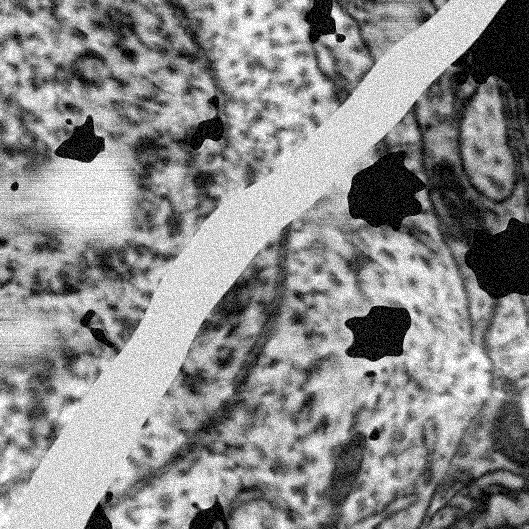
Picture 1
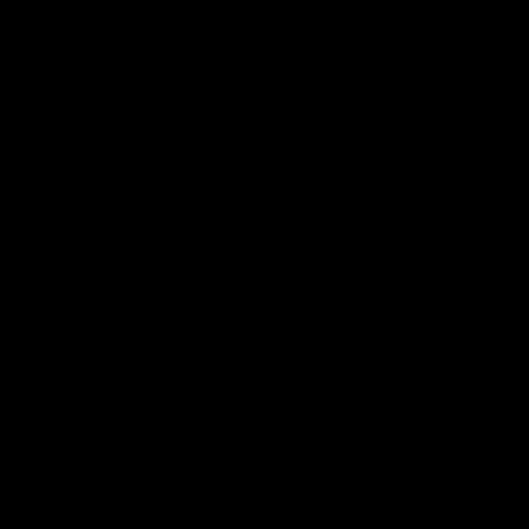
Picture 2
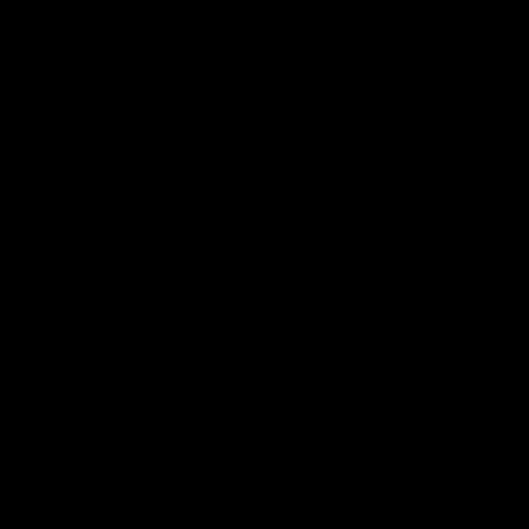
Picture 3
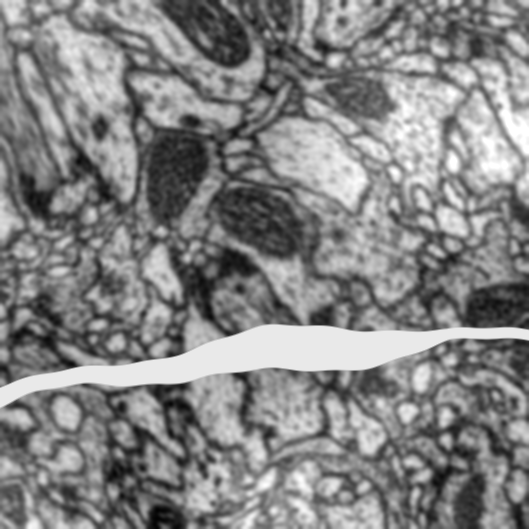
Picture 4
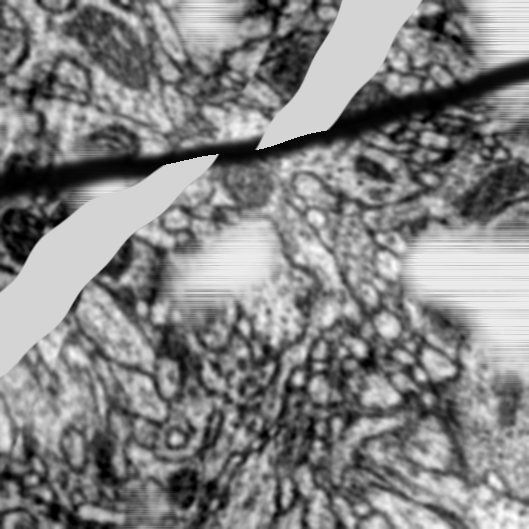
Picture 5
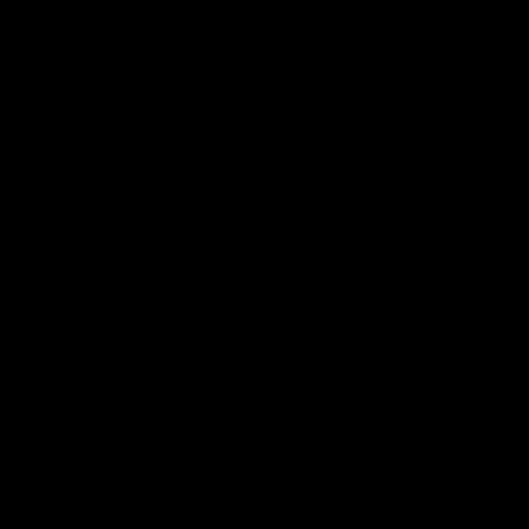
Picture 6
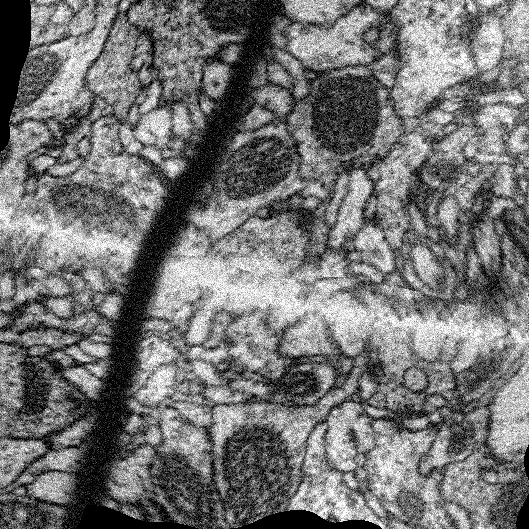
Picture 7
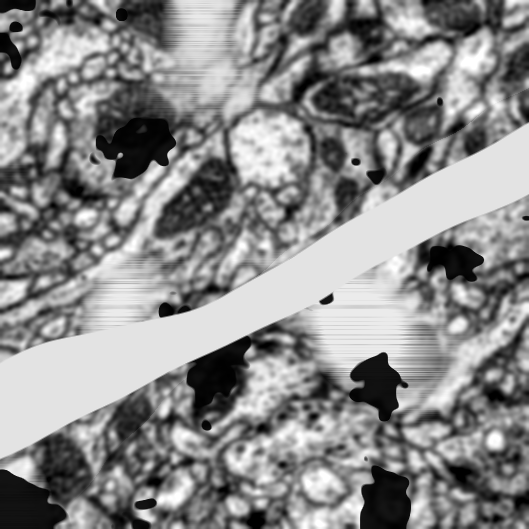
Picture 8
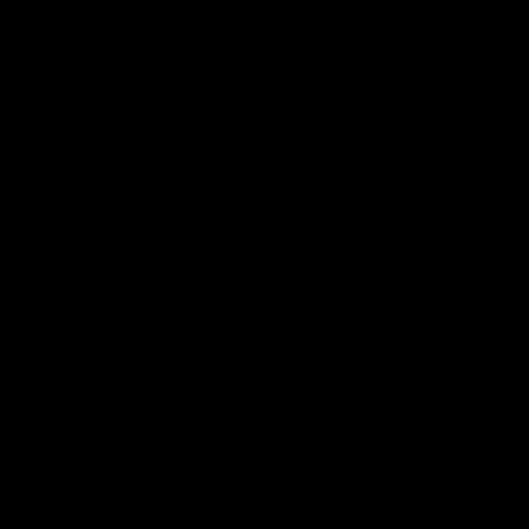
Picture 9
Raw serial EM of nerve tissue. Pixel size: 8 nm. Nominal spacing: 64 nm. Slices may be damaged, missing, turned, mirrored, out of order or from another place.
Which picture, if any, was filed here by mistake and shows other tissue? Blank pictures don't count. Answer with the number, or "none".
1

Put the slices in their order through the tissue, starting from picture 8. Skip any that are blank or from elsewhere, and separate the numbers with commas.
8, 5, 4, 7

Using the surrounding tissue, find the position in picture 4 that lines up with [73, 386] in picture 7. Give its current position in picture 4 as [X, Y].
[438, 508]

